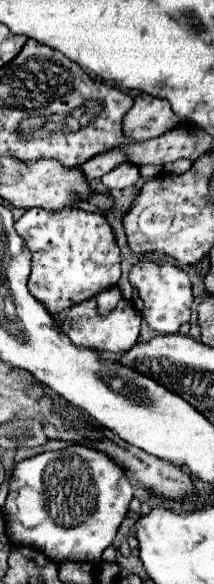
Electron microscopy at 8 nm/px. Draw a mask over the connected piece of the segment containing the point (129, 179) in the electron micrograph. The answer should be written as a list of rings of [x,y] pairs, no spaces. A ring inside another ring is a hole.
[[[122,162],[120,166],[112,168],[108,174],[104,174],[104,178],[100,178],[100,182],[112,190],[112,188],[128,188],[134,186],[140,180],[140,170],[130,164],[130,162]]]

